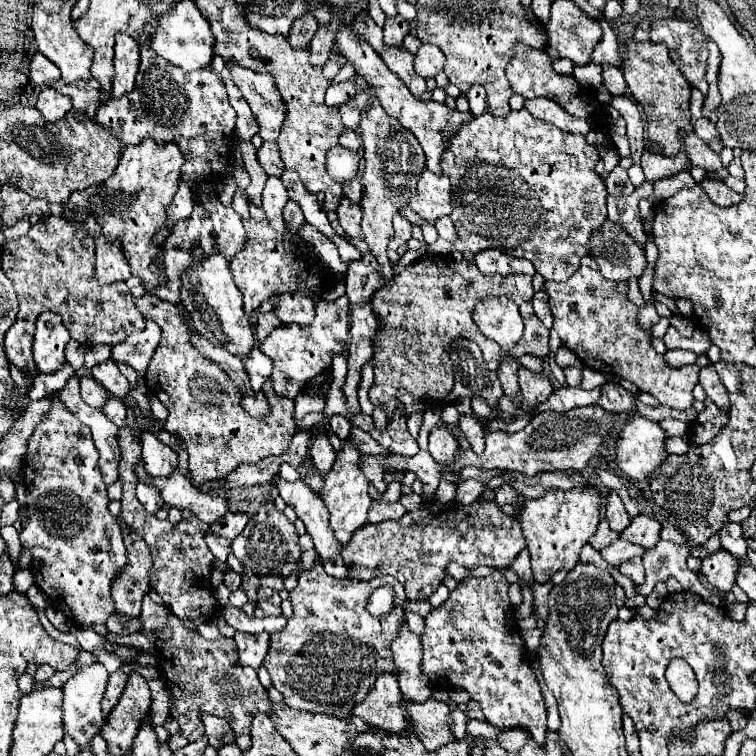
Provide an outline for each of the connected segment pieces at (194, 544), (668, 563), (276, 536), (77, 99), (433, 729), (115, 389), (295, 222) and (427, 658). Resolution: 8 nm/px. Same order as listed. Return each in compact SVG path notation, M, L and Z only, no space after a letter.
M121 429L119 445L123 445L123 461L119 465L119 477L123 481L123 497L121 497L121 517L129 527L133 527L149 545L153 567L149 569L151 575L151 587L161 595L165 607L175 613L183 623L187 623L189 629L195 629L203 617L199 613L217 613L219 609L213 607L213 593L211 593L211 567L213 567L213 553L207 549L203 535L209 529L209 525L203 525L203 521L189 517L187 521L181 521L177 527L171 527L171 523L163 523L149 515L145 507L135 497L135 473L131 473L131 465L135 465L135 457L141 455L141 445L127 429Z
M659 541L653 549L645 549L643 553L643 565L645 565L645 573L647 579L645 583L637 585L637 593L641 595L649 595L655 587L655 583L665 581L669 577L675 577L685 591L693 591L699 597L703 597L703 601L721 607L721 595L713 593L711 589L707 589L699 577L693 577L693 571L687 569L685 561L689 557L689 549L685 545L675 545L669 541Z
M265 503L259 509L259 513L251 517L251 521L243 529L243 533L233 541L231 549L245 567L255 569L255 573L259 573L259 575L281 573L283 577L287 577L289 573L295 571L297 561L301 557L301 549L299 549L297 541L299 541L299 535L295 531L295 525L281 511L277 511L273 503Z
M57 79L57 81L47 81L45 87L53 87L61 95L69 95L73 99L73 109L93 119L99 107L99 89L95 89L95 79L75 81L75 83L63 83L61 79Z
M427 699L425 703L413 703L413 701L405 701L405 709L407 709L407 719L415 731L415 735L419 737L419 741L425 745L425 749L433 751L439 749L443 745L447 745L449 741L455 741L455 737L451 737L451 729L447 725L447 713L449 713L449 705L437 699Z
M109 359L109 361L99 363L99 365L95 365L95 367L91 369L91 373L93 373L95 381L101 383L111 395L115 395L115 397L119 397L119 399L129 395L129 381L121 375L121 371L117 369L115 361Z
M287 201L285 209L283 209L283 217L285 217L289 229L299 229L305 223L303 211L301 211L301 207L295 201Z
M499 571L485 579L469 577L441 607L431 609L421 635L423 671L437 687L465 689L495 727L527 727L533 739L543 745L547 733L543 695L531 671L529 651L521 639L507 591L509 581Z

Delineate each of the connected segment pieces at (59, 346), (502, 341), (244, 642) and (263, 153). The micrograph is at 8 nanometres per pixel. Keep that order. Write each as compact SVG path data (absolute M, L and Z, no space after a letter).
M45 311L37 319L33 339L33 359L41 373L55 373L65 363L65 345L69 343L69 331L61 325L59 313Z
M507 297L477 301L471 317L487 339L493 339L501 345L503 353L513 349L513 345L523 335L523 319L519 307Z
M235 631L235 643L239 651L239 663L249 665L255 671L261 667L269 651L269 633L243 633Z
M263 143L263 147L257 151L257 157L259 157L259 163L267 175L281 177L285 165L281 161L281 153L279 153L277 143Z

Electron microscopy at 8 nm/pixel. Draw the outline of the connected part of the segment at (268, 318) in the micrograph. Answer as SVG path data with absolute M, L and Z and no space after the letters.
M275 313L273 315L259 315L257 317L257 339L263 341L279 325L283 325L283 323L281 323L281 319Z

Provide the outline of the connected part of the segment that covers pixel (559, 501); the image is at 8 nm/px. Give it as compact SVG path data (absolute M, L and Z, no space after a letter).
M571 489L571 491L547 491L541 499L527 499L519 515L523 537L527 541L527 551L531 557L531 571L535 583L545 583L565 567L575 567L583 545L595 533L601 515L601 499L593 489Z

